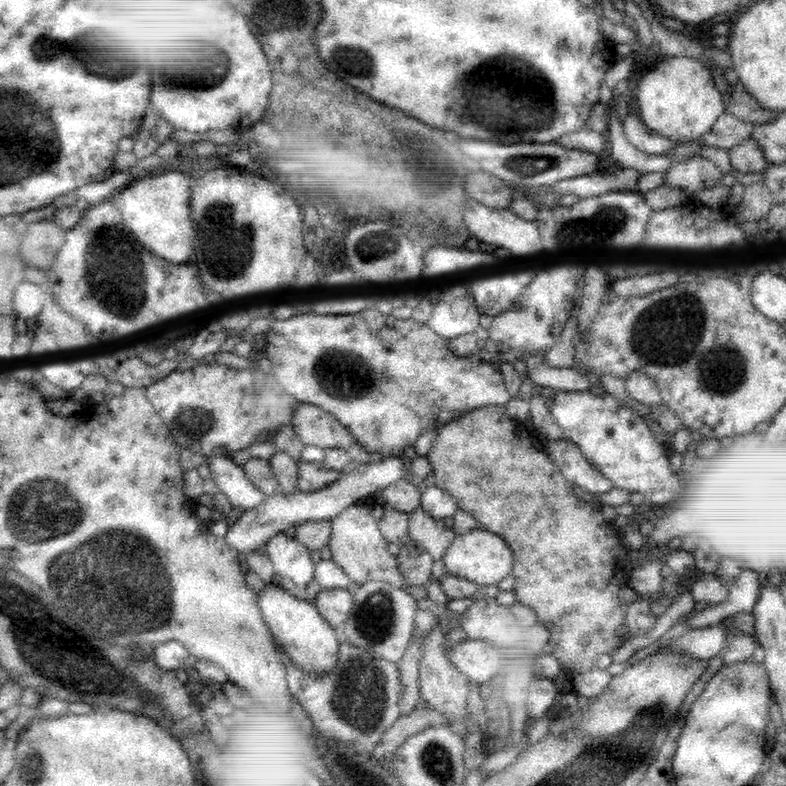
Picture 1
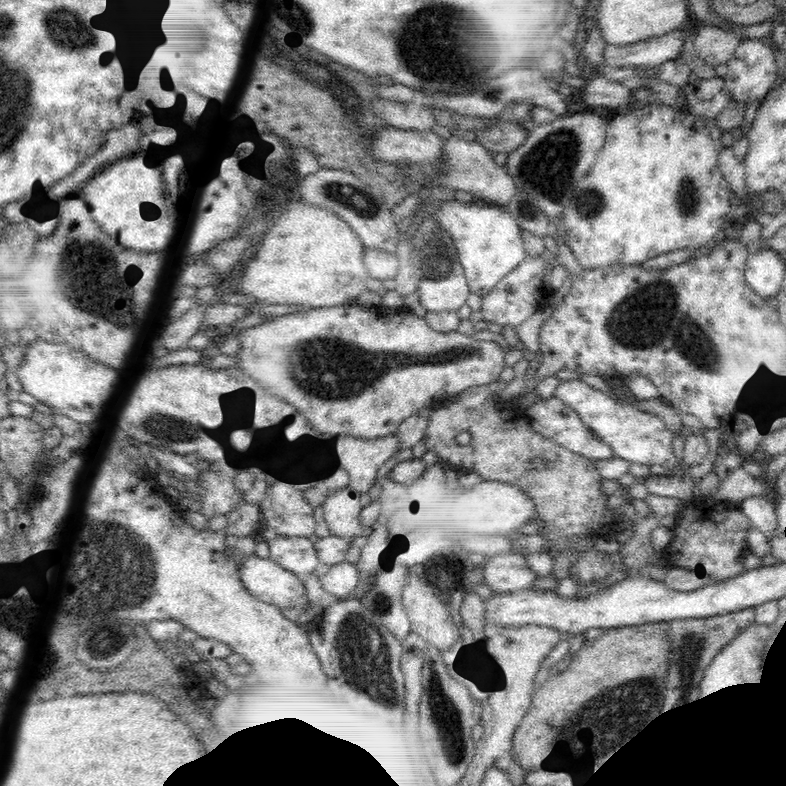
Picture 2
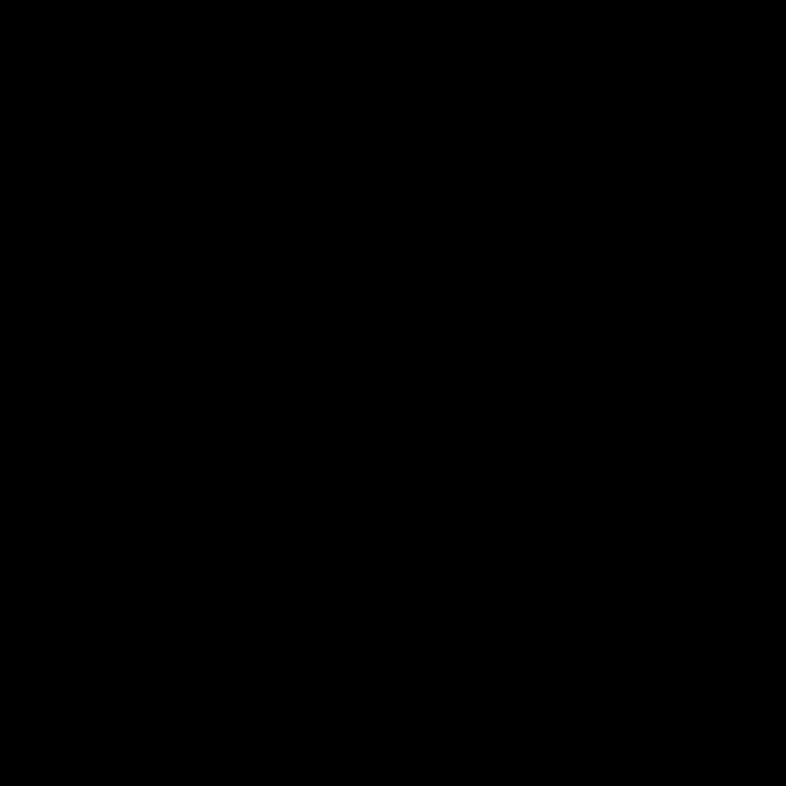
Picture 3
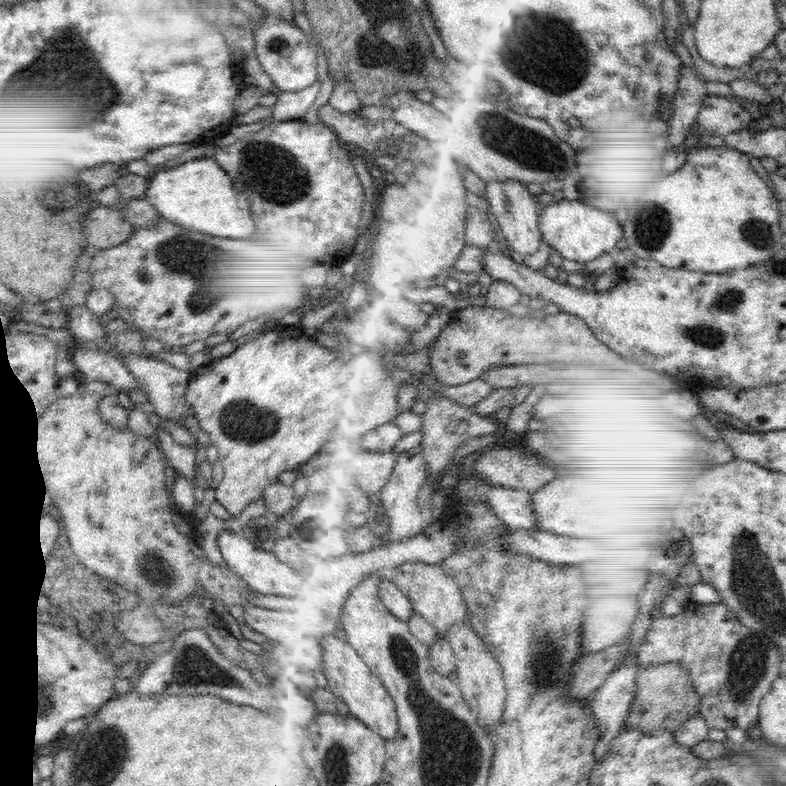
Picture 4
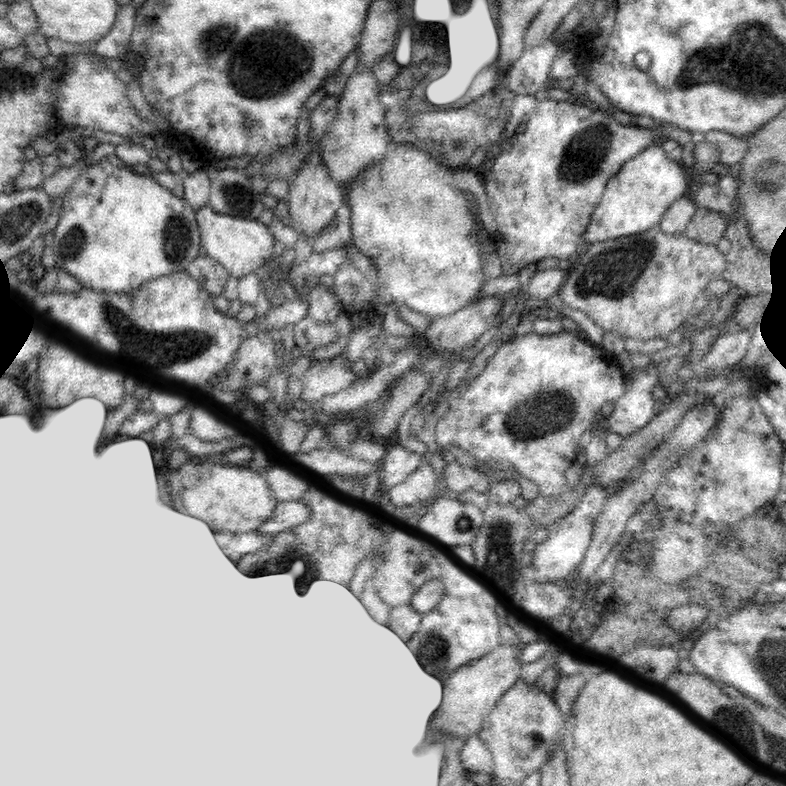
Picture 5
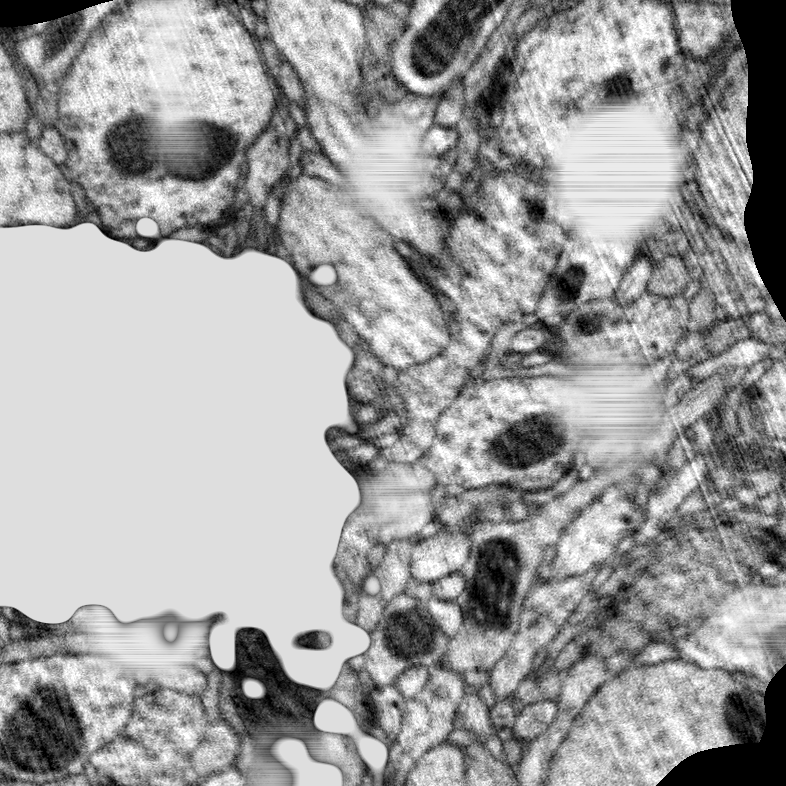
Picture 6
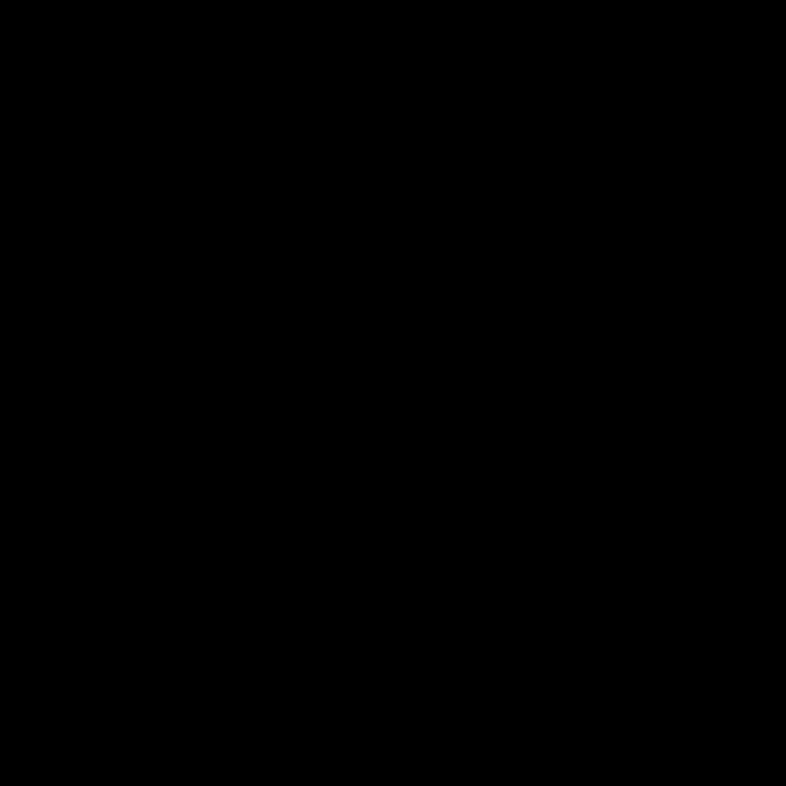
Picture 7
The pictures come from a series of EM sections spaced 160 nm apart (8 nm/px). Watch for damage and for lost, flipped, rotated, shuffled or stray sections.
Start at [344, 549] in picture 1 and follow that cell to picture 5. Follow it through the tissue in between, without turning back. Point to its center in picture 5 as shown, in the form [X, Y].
[420, 485]

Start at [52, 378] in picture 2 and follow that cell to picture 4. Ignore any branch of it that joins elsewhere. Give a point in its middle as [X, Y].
[168, 390]

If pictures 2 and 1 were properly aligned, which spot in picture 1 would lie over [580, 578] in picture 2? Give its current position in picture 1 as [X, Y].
[575, 621]

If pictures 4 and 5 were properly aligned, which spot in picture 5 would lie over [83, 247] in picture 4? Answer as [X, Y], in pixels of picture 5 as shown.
[738, 234]

